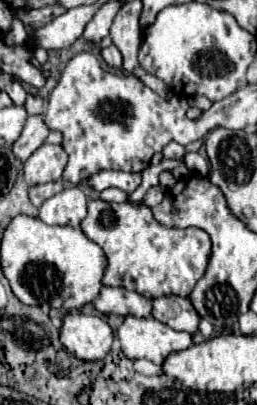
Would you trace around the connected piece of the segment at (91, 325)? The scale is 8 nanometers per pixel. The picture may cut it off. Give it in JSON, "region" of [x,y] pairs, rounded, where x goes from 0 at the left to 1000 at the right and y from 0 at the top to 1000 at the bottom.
{"region":[[[265,770],[233,815],[233,844],[311,889],[397,889],[436,854],[444,820],[381,780]]]}

